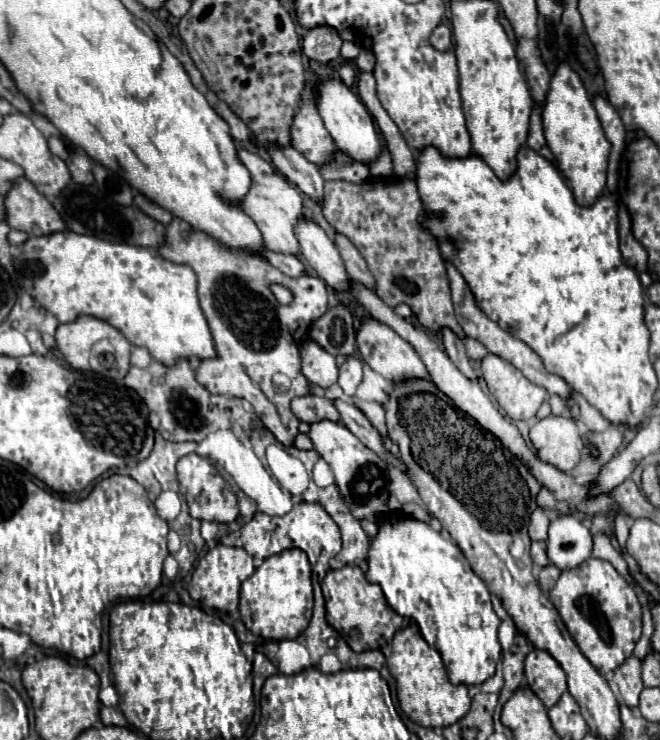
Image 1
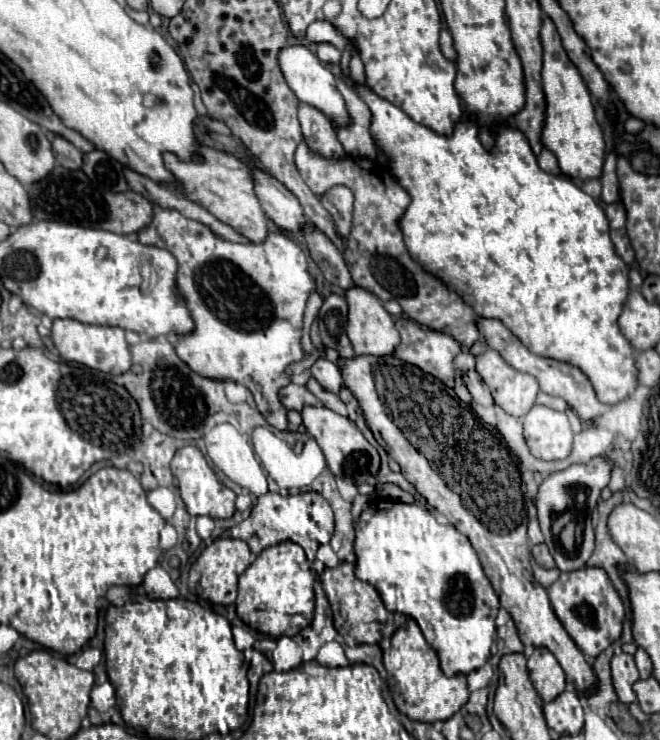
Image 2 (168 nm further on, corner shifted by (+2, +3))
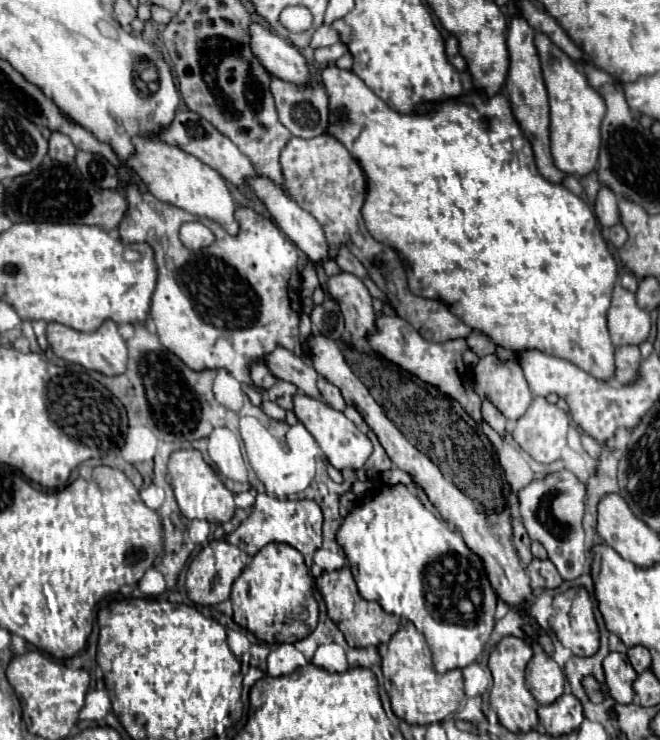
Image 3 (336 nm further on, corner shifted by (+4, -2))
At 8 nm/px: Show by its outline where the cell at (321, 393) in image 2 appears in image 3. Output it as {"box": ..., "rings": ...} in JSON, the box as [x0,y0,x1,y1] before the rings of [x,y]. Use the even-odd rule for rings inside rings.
{"box":[262,347,322,399],"rings":[[[276,347],[276,351],[264,355],[262,361],[270,369],[270,373],[274,373],[282,381],[296,385],[300,393],[314,397],[314,399],[322,399],[322,395],[316,387],[318,375],[306,357],[294,355],[292,351],[288,351],[284,347]]]}

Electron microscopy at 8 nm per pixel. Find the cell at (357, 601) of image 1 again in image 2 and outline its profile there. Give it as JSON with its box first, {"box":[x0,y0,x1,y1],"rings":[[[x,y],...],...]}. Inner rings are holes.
{"box":[320,562,398,644],"rings":[[[342,562],[336,568],[326,568],[320,578],[322,578],[322,588],[326,592],[326,598],[334,612],[334,626],[340,634],[352,638],[358,644],[378,644],[384,636],[388,638],[398,628],[394,614],[384,608],[378,590],[368,582],[356,578],[354,564]]]}

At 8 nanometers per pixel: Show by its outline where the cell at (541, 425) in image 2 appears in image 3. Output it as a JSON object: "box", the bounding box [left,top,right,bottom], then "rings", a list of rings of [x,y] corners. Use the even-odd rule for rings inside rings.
{"box":[512,397,570,463],"rings":[[[536,397],[528,411],[516,421],[512,437],[532,459],[554,463],[566,447],[568,425],[570,417],[562,409],[544,397]]]}

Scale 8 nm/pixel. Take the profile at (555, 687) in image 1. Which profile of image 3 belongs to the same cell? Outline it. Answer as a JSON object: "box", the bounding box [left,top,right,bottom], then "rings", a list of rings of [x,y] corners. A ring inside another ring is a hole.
{"box":[526,649,564,705],"rings":[[[536,649],[526,665],[526,687],[540,705],[554,703],[564,691],[562,669],[542,649]]]}

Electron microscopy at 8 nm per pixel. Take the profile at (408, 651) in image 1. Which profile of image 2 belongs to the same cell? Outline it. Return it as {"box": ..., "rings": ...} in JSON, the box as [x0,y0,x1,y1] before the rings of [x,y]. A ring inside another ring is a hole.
{"box":[380,620,468,722],"rings":[[[408,620],[408,624],[398,628],[394,636],[383,639],[380,647],[383,664],[388,674],[394,678],[394,686],[392,686],[394,704],[410,720],[418,720],[418,722],[448,720],[466,704],[466,698],[468,698],[466,676],[464,674],[458,674],[452,678],[444,676],[444,672],[440,670],[436,652],[428,646],[428,642],[424,640],[414,620]]]}

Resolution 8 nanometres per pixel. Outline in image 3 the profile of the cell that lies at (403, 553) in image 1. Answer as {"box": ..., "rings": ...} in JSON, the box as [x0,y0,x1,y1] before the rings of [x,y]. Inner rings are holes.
{"box":[336,485,498,673],"rings":[[[380,485],[370,497],[356,501],[336,531],[336,541],[346,553],[360,595],[366,601],[378,601],[388,613],[410,619],[424,633],[438,673],[464,669],[478,659],[494,627],[498,595],[486,577],[482,559],[466,547],[462,535],[428,511],[406,485]]]}

